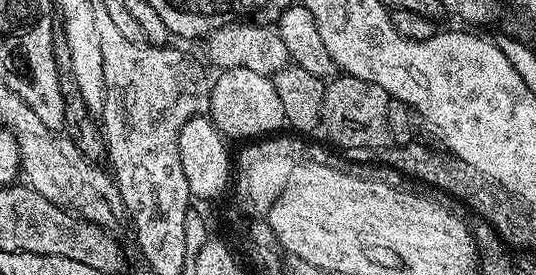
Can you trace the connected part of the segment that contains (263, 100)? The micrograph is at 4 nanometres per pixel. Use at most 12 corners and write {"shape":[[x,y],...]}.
{"shape":[[221,71],[208,116],[223,137],[285,127],[269,75]]}

